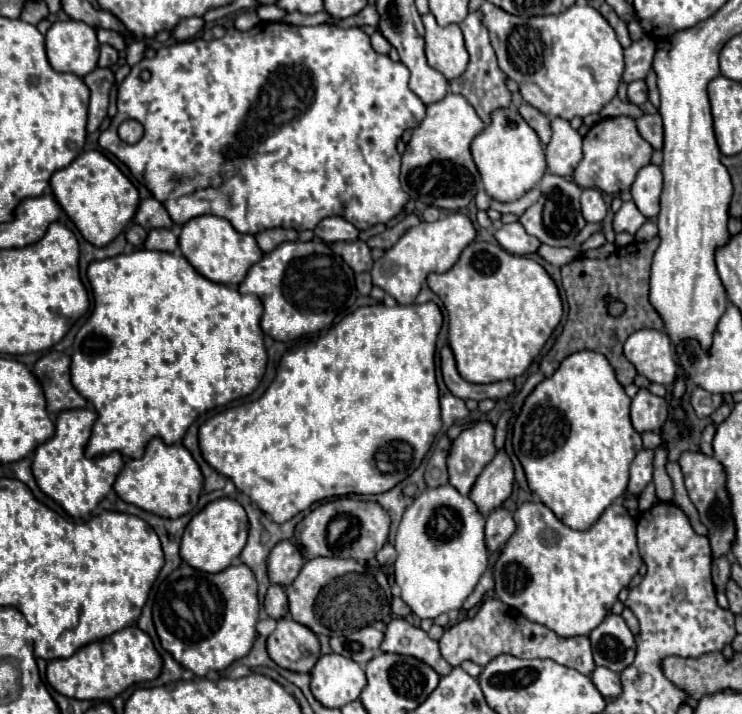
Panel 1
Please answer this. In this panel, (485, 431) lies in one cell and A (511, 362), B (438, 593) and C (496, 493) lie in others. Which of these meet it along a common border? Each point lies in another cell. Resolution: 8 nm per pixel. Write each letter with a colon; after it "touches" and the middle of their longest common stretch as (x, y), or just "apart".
A: apart
B: touches (458, 490)
C: touches (481, 473)

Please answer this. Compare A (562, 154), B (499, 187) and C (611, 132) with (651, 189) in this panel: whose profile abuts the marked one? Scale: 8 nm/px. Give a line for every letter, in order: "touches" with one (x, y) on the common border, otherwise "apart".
A: apart
B: apart
C: touches (637, 173)

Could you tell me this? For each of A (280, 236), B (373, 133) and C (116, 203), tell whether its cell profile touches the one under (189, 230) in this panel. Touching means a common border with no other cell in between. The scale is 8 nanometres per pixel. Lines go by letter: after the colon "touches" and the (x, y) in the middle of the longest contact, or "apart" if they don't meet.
A: touches (259, 245)
B: touches (218, 216)
C: apart

